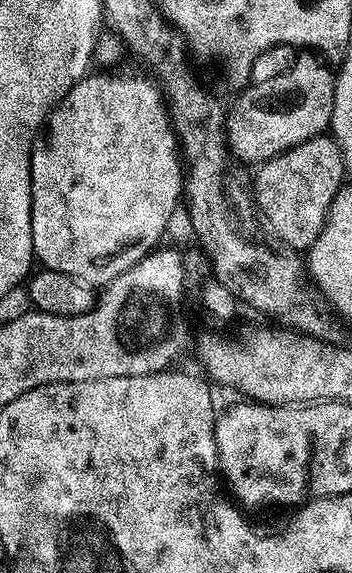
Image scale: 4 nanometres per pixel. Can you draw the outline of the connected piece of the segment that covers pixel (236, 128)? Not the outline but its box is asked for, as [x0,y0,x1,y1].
[224,57,335,163]

